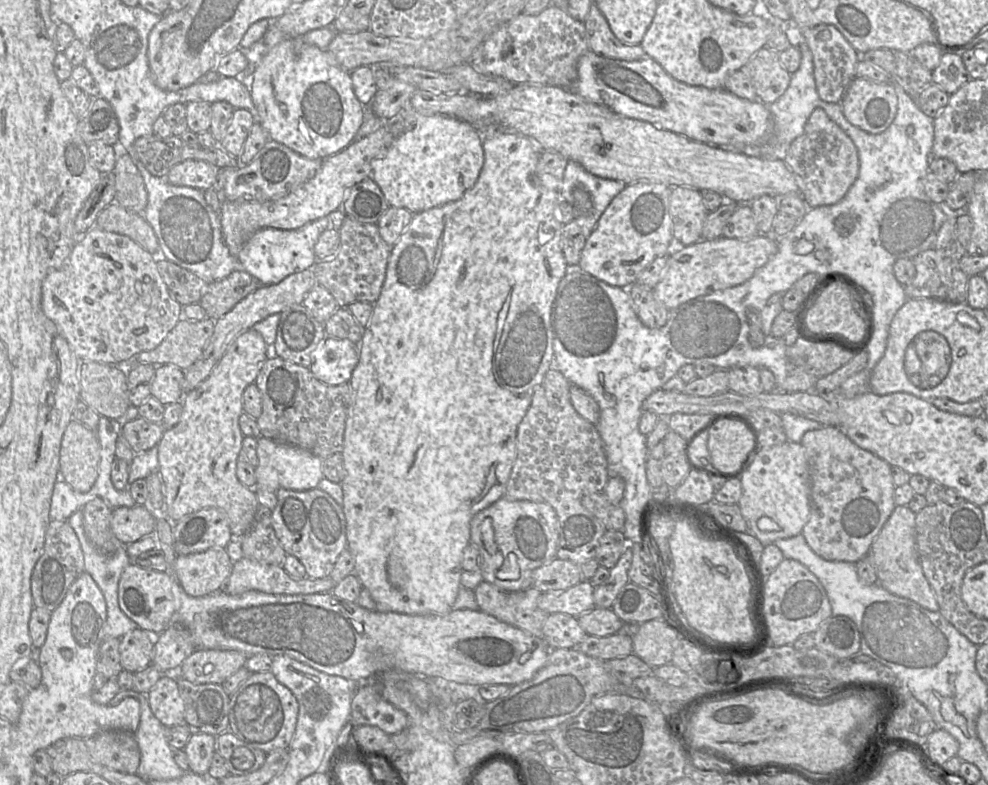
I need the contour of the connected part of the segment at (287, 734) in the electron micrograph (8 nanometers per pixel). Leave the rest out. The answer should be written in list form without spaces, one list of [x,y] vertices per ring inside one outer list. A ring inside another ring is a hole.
[[[269,672],[251,673],[231,695],[229,730],[244,743],[265,753],[287,749],[296,730],[299,704],[293,693]]]

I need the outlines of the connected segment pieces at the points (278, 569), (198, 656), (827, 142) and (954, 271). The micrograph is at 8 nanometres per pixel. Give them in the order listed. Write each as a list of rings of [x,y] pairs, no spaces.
[[[241,557],[234,562],[232,573],[222,590],[230,595],[240,595],[250,590],[274,595],[299,595],[331,592],[335,585],[330,576],[294,579],[282,566]]]
[[[196,649],[176,672],[194,684],[223,684],[247,659],[236,650]]]
[[[821,108],[810,115],[802,134],[790,145],[784,162],[793,172],[808,208],[839,202],[859,172],[858,150],[851,138]]]
[[[928,249],[913,259],[915,278],[904,286],[909,299],[934,298],[951,303],[966,303],[969,276],[962,271],[957,257]]]

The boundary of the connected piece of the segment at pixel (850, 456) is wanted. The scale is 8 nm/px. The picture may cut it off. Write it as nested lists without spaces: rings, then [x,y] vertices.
[[[822,426],[806,431],[801,444],[805,448],[810,473],[810,516],[802,529],[810,548],[828,561],[856,563],[866,557],[882,527],[896,507],[896,485],[891,465],[856,445],[839,427]]]

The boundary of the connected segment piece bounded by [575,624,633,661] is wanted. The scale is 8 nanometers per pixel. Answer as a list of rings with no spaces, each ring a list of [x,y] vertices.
[[[624,624],[621,631],[605,637],[587,636],[575,648],[603,661],[621,658],[633,653],[632,635]]]

